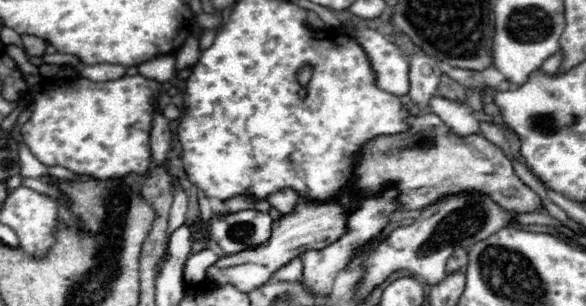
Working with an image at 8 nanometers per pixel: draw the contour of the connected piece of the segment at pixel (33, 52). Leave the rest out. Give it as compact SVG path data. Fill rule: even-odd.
M24 34L22 40L24 40L24 46L26 46L26 54L28 56L42 56L44 54L46 42L42 42L42 40L34 38L34 36L28 36L28 34Z

